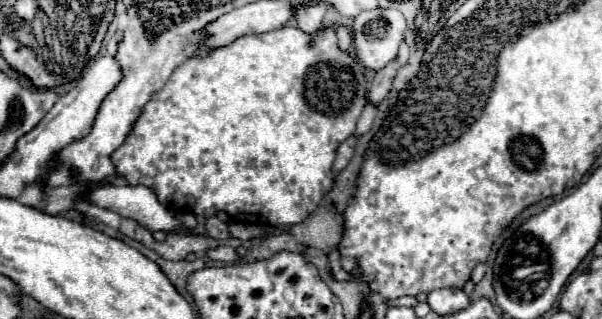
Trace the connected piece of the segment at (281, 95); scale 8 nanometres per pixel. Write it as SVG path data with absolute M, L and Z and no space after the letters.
M281 27L281 29L259 33L259 35L243 35L225 47L201 51L193 55L191 59L187 59L185 63L181 63L171 73L167 83L157 93L151 95L139 119L133 123L131 133L127 135L123 145L111 153L111 161L119 177L123 177L129 185L149 187L155 193L157 201L165 207L173 205L203 217L211 217L223 211L235 221L251 223L251 225L279 225L279 223L295 225L295 223L301 223L309 213L313 213L319 201L323 199L323 195L327 195L333 189L335 175L331 167L335 161L335 151L347 137L355 133L355 121L365 107L365 97L367 97L365 67L357 61L357 57L343 53L337 47L337 37L333 29L323 29L319 37L307 37L307 33L303 33L297 27Z

